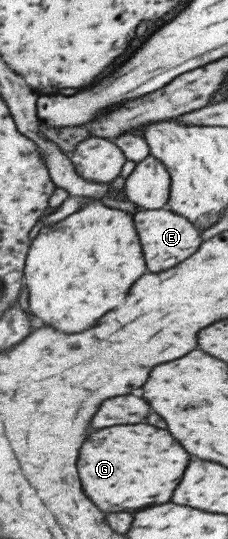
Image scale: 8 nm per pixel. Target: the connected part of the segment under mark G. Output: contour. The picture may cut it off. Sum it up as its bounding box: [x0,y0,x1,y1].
[76,424,188,512]

